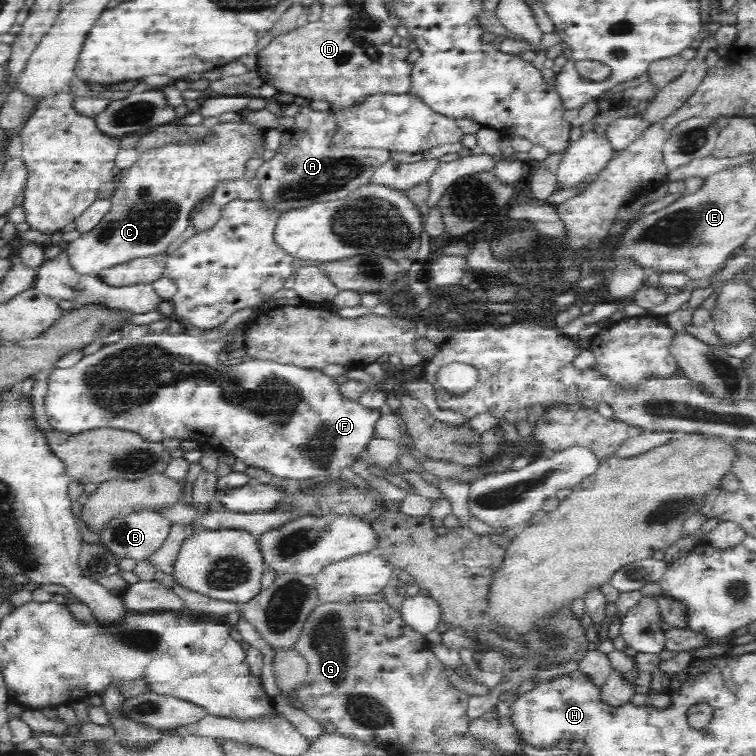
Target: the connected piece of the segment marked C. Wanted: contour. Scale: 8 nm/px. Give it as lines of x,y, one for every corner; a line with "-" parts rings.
247,123
218,124
213,143
166,145
157,149
150,149
138,154
138,160
129,168
118,173
118,186
111,196
111,207
100,219
100,222
80,236
68,243
65,254
72,271
82,275
97,275
101,270
122,265
136,258
160,256
186,230
191,222
190,214
198,202
210,199
216,182
224,178
240,178
245,174
244,166
250,158
252,149
265,150
265,132

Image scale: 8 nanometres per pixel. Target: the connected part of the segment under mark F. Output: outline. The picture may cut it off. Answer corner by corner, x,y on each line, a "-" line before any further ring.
233,330
227,336
220,336
216,340
206,340
186,331
180,334
168,334
166,331
160,333
147,333
139,339
125,338
118,339
113,343
100,346
91,355
83,356
74,366
54,369
48,379
47,395
45,398
45,411
50,426
66,434
78,434
84,430
94,428
118,428
120,430
130,430
130,432
140,435
148,442
157,443
179,443
183,440
194,440
199,444
206,443
208,446
222,447
235,459
242,461
246,467
256,467
267,470
276,479
302,480
308,478
332,477
346,467
351,467
353,461
365,456
368,441
372,440
374,434
374,424
381,415
377,409
364,408
358,401
346,398
340,390
340,384
336,383
334,377
322,373
322,369
304,368
270,360
260,360
254,358
247,362
236,365
226,365
224,361
218,360
228,341
235,338

